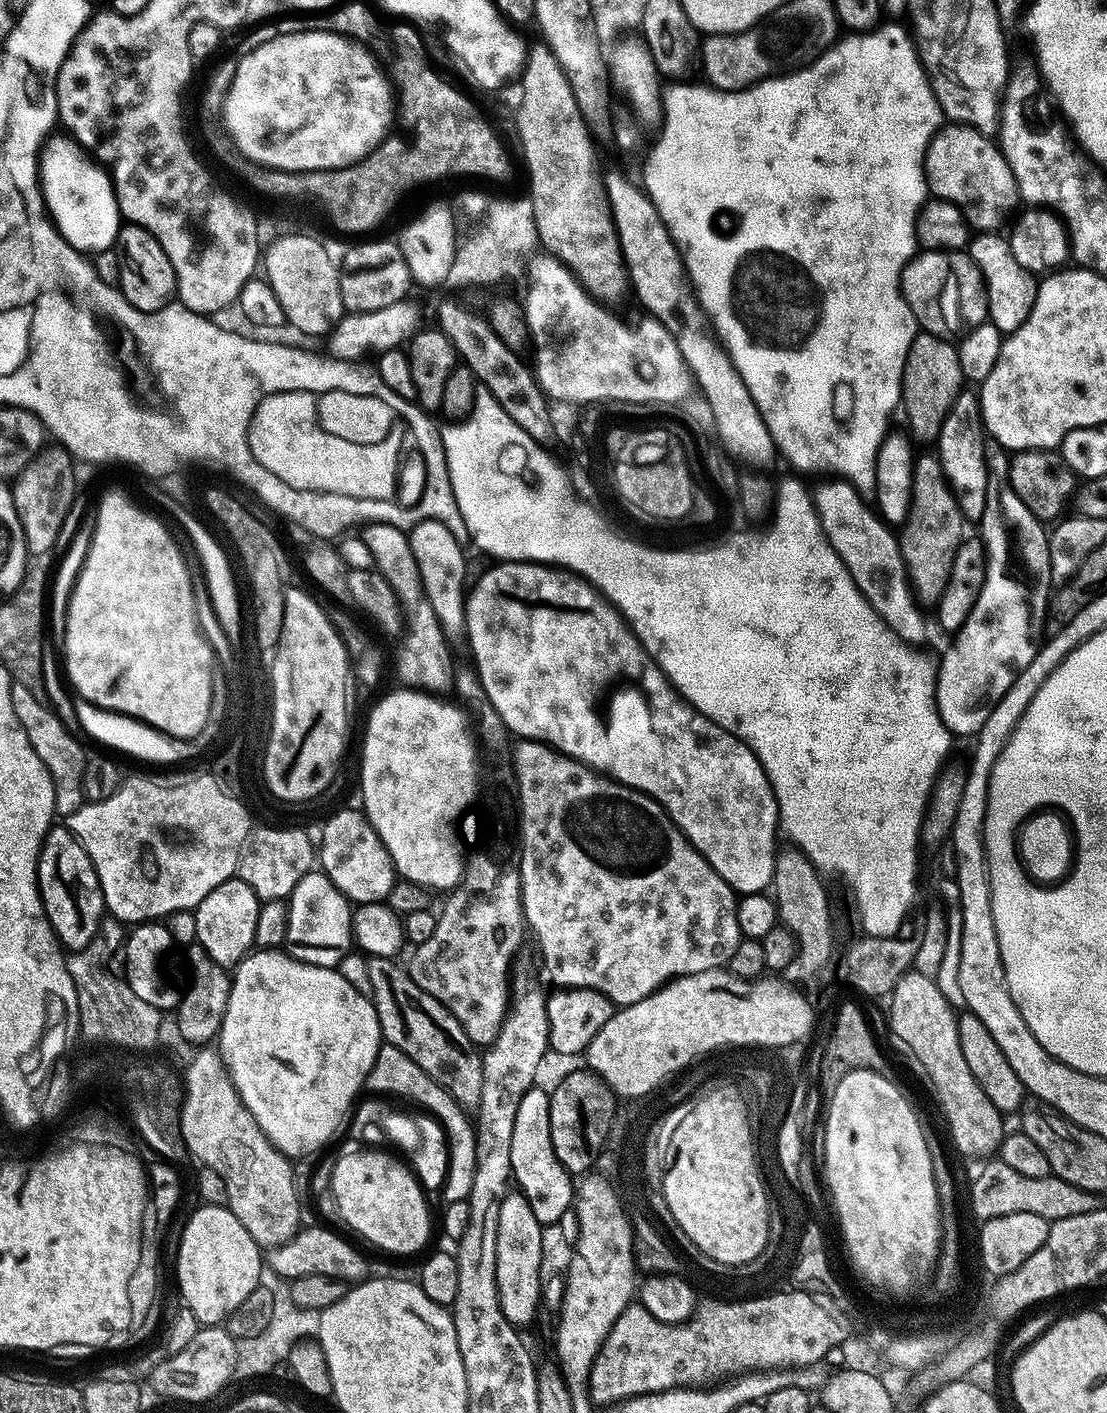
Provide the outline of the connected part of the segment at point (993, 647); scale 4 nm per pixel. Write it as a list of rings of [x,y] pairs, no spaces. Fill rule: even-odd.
[[[991,438],[985,439],[983,444],[985,451],[986,466],[987,466],[987,490],[986,490],[986,507],[983,511],[983,516],[978,522],[978,528],[980,528],[980,538],[984,541],[984,552],[987,554],[987,570],[986,570],[986,582],[983,583],[982,593],[978,596],[978,601],[974,604],[974,609],[970,612],[970,617],[966,618],[966,622],[959,629],[953,637],[953,644],[949,646],[945,652],[940,664],[936,670],[936,708],[939,710],[939,716],[942,718],[942,722],[948,728],[949,732],[954,736],[974,736],[977,732],[980,732],[982,726],[986,722],[986,718],[989,717],[990,711],[1001,700],[1002,695],[1006,694],[1006,690],[1014,682],[1014,678],[1030,664],[1034,654],[1037,653],[1039,648],[1041,632],[1044,626],[1044,618],[1048,616],[1048,609],[1050,606],[1050,599],[1052,596],[1052,571],[1050,570],[1050,554],[1049,554],[1049,533],[1043,524],[1043,521],[1037,519],[1029,507],[1026,506],[1018,494],[1015,494],[1013,488],[1009,484],[1009,466],[1011,464],[1011,457],[1007,452],[1007,449]]]

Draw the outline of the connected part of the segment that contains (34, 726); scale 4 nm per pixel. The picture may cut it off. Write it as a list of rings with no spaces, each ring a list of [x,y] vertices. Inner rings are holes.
[[[13,683],[12,701],[14,714],[18,714],[18,722],[22,722],[22,730],[26,730],[26,738],[30,738],[30,746],[34,746],[34,754],[38,754],[46,770],[50,770],[50,778],[54,782],[56,816],[67,818],[79,810],[80,805],[86,800],[82,786],[86,751],[84,752],[83,746],[72,737],[71,730],[51,712],[51,707],[38,702],[38,698],[34,698],[34,694],[26,690],[26,686]]]

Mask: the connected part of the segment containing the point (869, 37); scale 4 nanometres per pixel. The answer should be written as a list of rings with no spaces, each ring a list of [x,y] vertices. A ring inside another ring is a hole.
[[[881,23],[879,26],[864,32],[844,34],[848,36],[841,35],[839,39],[829,44],[811,64],[805,64],[802,68],[785,72],[779,76],[769,76],[768,79],[752,85],[751,88],[741,88],[738,92],[721,92],[720,89],[711,86],[699,88],[696,84],[680,84],[684,82],[669,83],[672,85],[669,88],[667,85],[662,92],[660,137],[657,138],[656,145],[652,148],[652,154],[648,158],[648,165],[644,168],[644,180],[642,179],[642,187],[648,193],[648,197],[656,203],[658,214],[662,218],[662,222],[667,226],[672,240],[675,244],[679,240],[684,240],[686,248],[692,248],[692,266],[694,264],[708,264],[708,270],[732,270],[732,274],[716,274],[716,276],[732,276],[732,280],[728,280],[728,292],[724,292],[724,298],[728,298],[728,302],[708,302],[704,310],[710,310],[710,314],[714,314],[714,319],[712,320],[736,320],[736,324],[740,324],[740,328],[744,328],[744,336],[738,336],[734,342],[730,342],[730,346],[727,348],[728,354],[734,354],[733,360],[740,360],[737,368],[748,368],[748,381],[746,382],[750,382],[750,386],[756,384],[755,403],[764,400],[764,406],[766,404],[784,404],[784,408],[764,408],[760,412],[763,419],[767,418],[767,416],[772,416],[772,424],[768,427],[770,434],[773,435],[776,432],[780,432],[780,440],[788,440],[788,453],[785,454],[783,459],[787,463],[792,463],[796,468],[829,468],[832,471],[829,473],[835,474],[840,478],[847,478],[855,486],[857,492],[865,498],[872,498],[876,495],[876,455],[880,450],[880,444],[883,443],[884,437],[890,431],[888,419],[891,418],[892,411],[895,408],[897,411],[898,405],[901,403],[900,383],[902,382],[902,374],[906,366],[906,354],[910,350],[910,342],[914,342],[918,331],[914,314],[910,310],[903,293],[900,292],[900,275],[904,267],[909,264],[913,256],[917,255],[918,252],[916,216],[930,196],[928,183],[924,180],[924,155],[933,136],[942,127],[940,103],[936,101],[936,95],[928,81],[928,74],[924,70],[924,63],[920,61],[917,41],[914,39],[913,33],[907,27],[904,29],[900,24],[883,24]]]

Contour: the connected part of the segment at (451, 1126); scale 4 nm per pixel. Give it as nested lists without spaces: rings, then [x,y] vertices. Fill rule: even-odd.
[[[384,1042],[380,1045],[380,1052],[376,1055],[374,1066],[370,1070],[366,1081],[367,1091],[381,1092],[381,1097],[397,1096],[400,1100],[413,1100],[424,1107],[425,1113],[431,1114],[439,1120],[448,1140],[448,1175],[444,1180],[442,1195],[449,1204],[459,1200],[467,1200],[472,1194],[474,1186],[474,1174],[476,1173],[476,1132],[473,1121],[468,1121],[469,1113],[461,1108],[460,1103],[449,1094],[445,1088],[422,1066],[418,1066],[402,1050],[398,1050],[392,1044]]]

